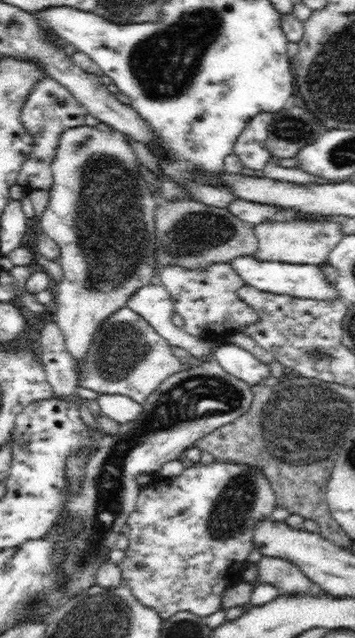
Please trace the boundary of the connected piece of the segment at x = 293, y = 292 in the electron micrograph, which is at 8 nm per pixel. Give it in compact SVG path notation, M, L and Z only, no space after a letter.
M252 255L237 257L227 262L233 266L233 270L241 276L243 282L264 292L325 301L338 298L337 288L327 280L325 272L319 266L314 266L313 264L270 262L255 259Z

